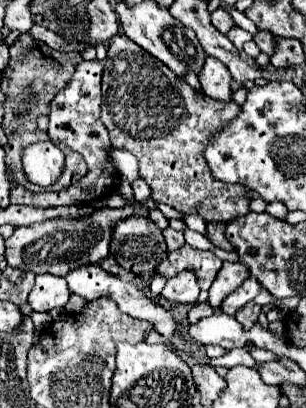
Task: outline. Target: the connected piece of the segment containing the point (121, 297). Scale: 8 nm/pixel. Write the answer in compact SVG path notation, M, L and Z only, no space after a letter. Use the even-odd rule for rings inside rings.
M88 265L88 267L80 267L80 269L74 269L66 275L66 283L70 287L72 293L76 293L78 297L82 297L84 301L94 301L98 297L110 297L112 301L118 303L120 311L134 317L134 319L142 319L142 321L148 321L152 323L152 327L162 335L162 337L174 337L178 335L178 329L180 329L180 323L172 317L170 311L166 311L162 305L154 303L152 299L146 297L146 293L142 289L138 289L134 283L126 283L122 281L120 277L116 275L110 275L106 273L100 265Z

